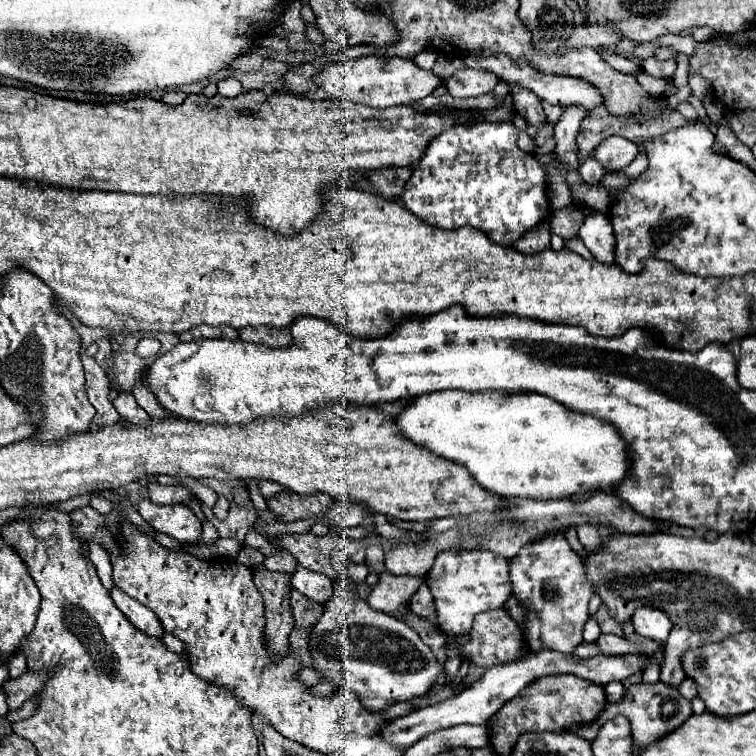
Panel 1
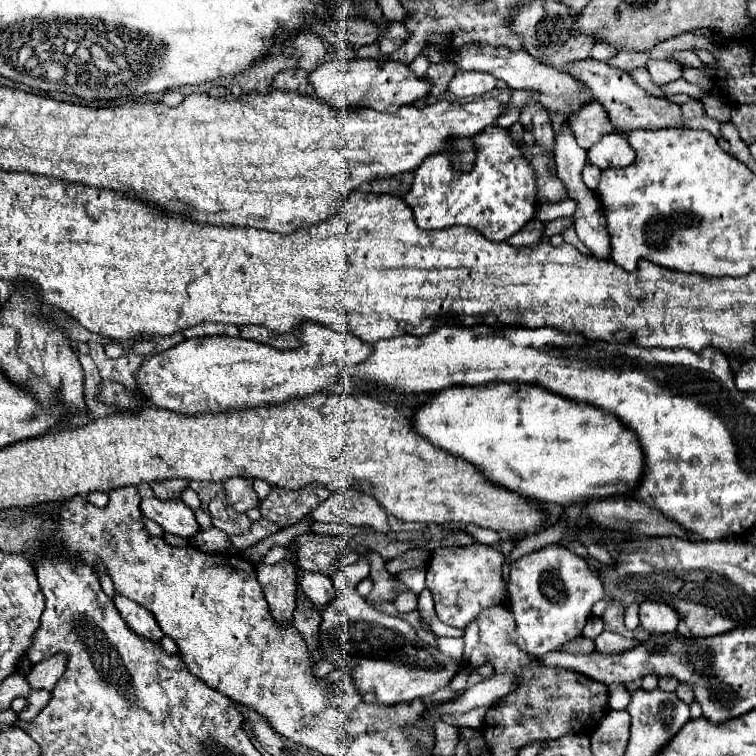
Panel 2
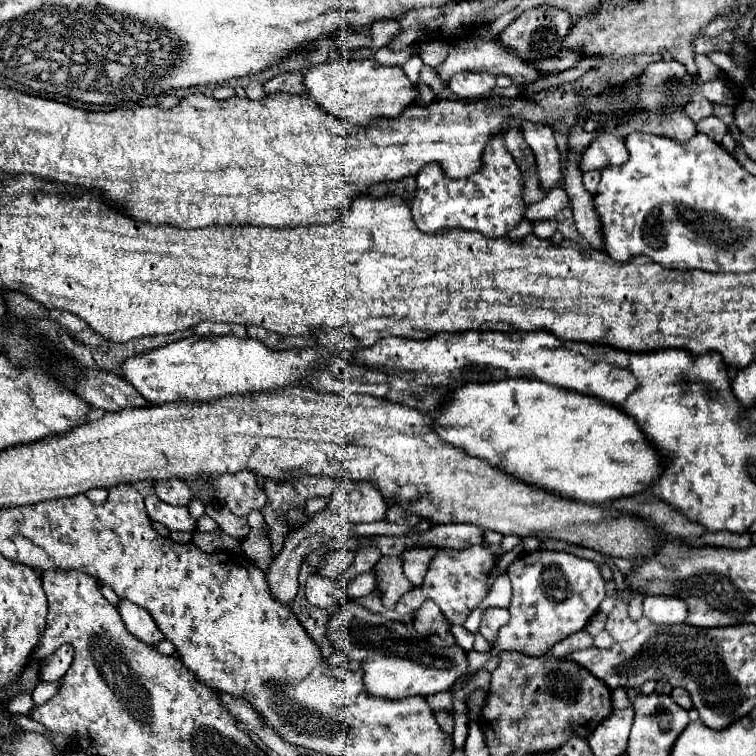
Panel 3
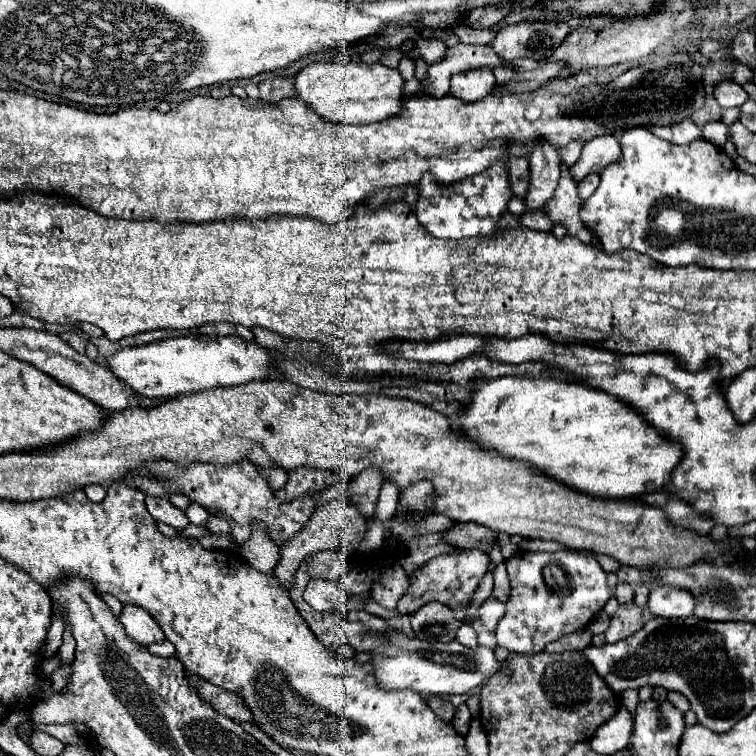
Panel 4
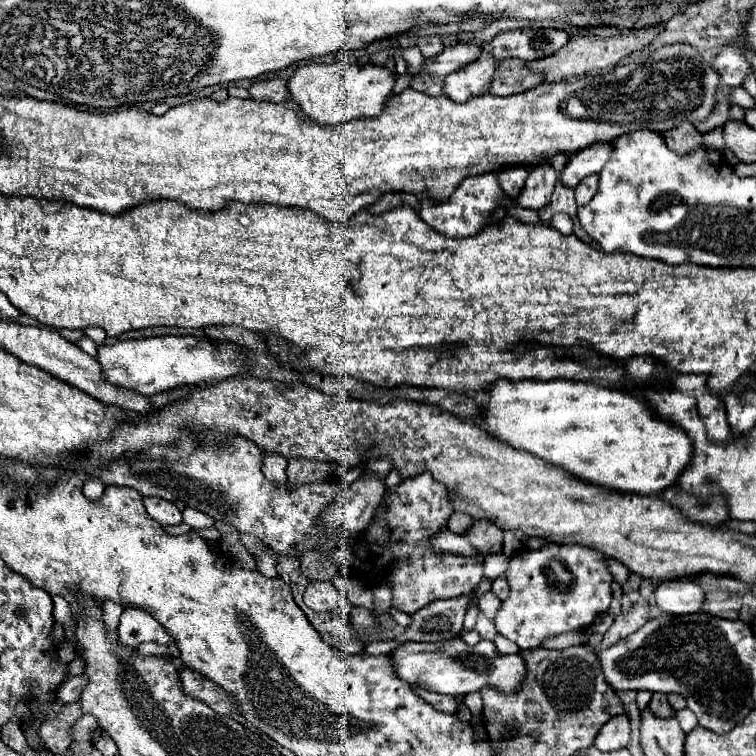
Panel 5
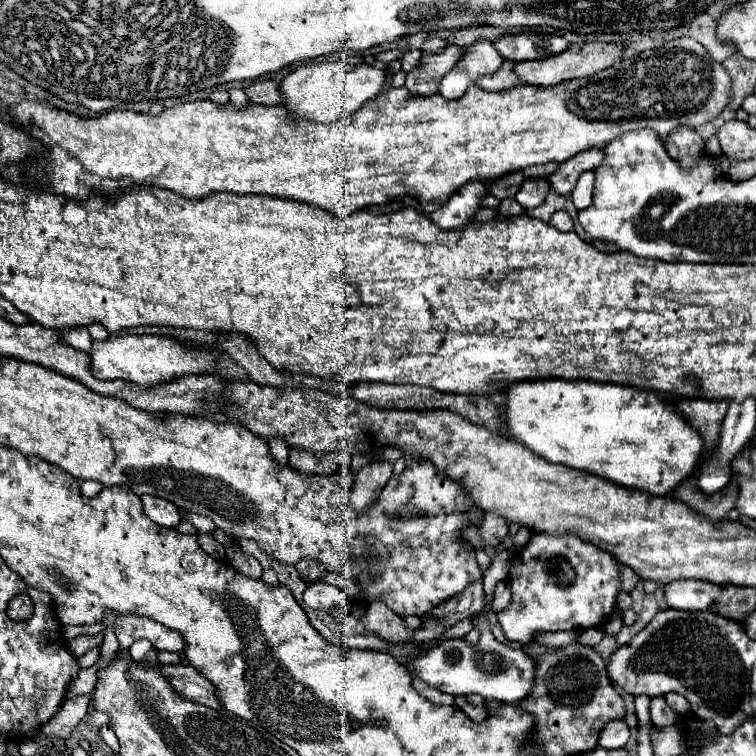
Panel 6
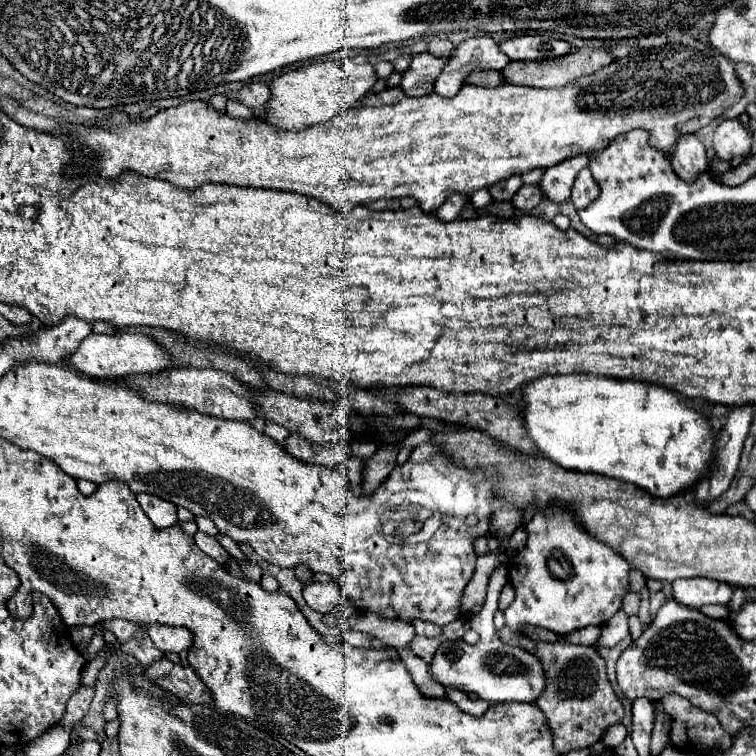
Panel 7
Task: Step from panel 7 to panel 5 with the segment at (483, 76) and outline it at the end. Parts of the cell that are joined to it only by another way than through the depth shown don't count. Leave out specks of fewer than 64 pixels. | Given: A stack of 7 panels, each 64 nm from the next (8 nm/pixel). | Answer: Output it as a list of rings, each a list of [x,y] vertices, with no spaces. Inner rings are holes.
[[[510,58],[510,60],[502,60],[490,92],[492,94],[516,94],[516,92],[524,92],[530,90],[532,86],[544,84],[544,76],[542,72],[532,72],[528,70],[528,62],[520,60],[520,58]]]

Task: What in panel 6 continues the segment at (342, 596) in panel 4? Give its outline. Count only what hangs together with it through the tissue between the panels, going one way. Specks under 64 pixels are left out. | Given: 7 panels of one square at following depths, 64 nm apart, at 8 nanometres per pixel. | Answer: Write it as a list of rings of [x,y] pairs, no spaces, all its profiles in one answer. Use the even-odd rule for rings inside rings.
[[[322,580],[308,584],[308,588],[304,590],[304,602],[314,610],[326,612],[334,608],[350,608],[350,600],[336,586],[330,586]]]

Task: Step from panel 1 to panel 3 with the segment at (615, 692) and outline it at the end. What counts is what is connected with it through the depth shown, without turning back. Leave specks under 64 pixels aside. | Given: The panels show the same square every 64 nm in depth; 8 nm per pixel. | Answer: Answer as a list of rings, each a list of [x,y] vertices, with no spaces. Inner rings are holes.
[[[622,687],[614,688],[612,690],[612,706],[614,709],[623,709],[628,707],[630,704],[627,690]]]

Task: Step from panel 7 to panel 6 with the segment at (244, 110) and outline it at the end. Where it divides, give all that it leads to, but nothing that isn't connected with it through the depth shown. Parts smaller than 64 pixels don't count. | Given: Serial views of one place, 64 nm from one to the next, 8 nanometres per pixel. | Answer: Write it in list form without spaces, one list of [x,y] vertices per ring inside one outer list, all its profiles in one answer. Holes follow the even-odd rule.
[[[230,88],[228,94],[230,94],[230,102],[232,102],[236,108],[244,108],[244,106],[248,104],[248,96],[244,94],[242,88]]]

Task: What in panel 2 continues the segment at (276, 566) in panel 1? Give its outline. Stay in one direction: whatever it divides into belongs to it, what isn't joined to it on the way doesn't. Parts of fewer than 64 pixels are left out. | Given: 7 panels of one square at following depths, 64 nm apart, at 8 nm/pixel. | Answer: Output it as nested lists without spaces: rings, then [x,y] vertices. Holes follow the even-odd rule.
[[[274,546],[266,556],[263,558],[265,564],[273,565],[279,563],[281,560],[288,559],[288,549],[285,547]]]

